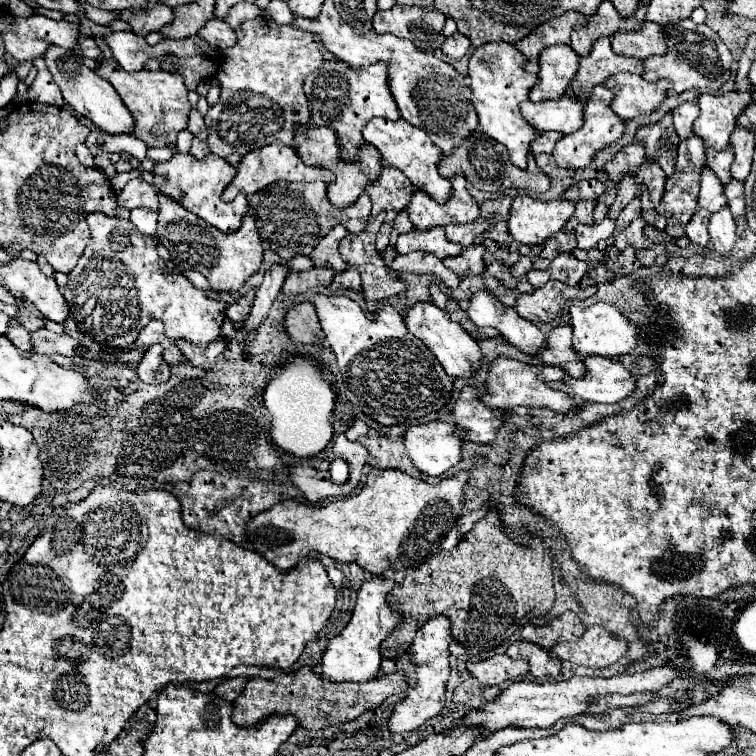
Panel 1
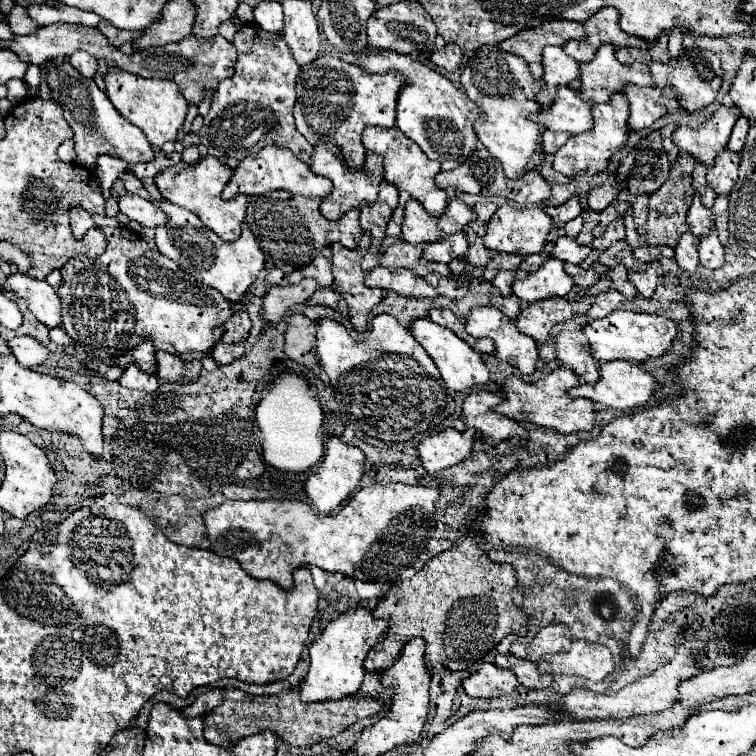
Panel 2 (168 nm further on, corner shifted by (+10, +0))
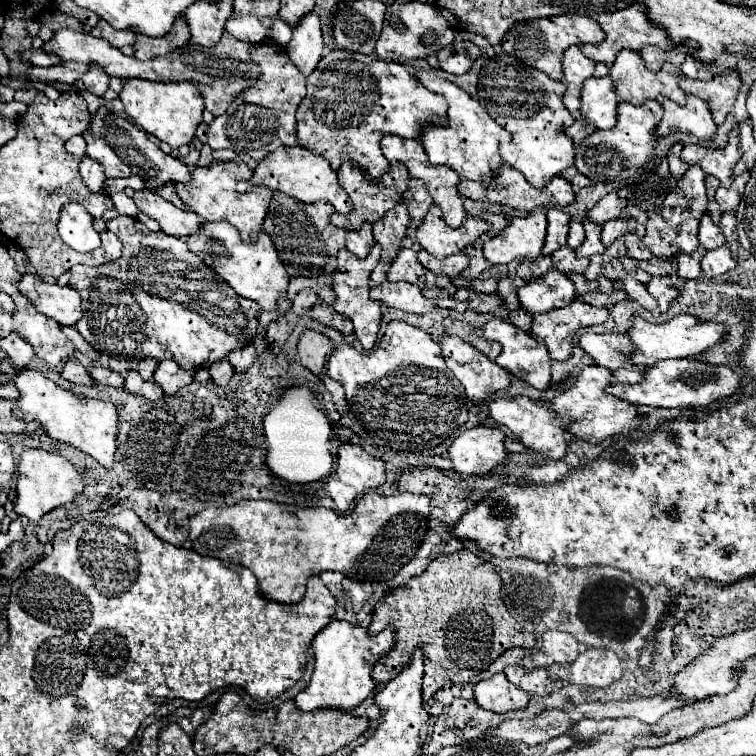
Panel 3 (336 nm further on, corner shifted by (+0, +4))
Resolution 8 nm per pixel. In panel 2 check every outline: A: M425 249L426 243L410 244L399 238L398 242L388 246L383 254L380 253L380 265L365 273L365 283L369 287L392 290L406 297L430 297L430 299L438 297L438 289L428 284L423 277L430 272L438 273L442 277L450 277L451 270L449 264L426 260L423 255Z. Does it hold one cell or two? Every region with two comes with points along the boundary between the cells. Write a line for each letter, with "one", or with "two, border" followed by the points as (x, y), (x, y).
A: two, border (380, 264), (409, 267), (418, 275), (423, 276)

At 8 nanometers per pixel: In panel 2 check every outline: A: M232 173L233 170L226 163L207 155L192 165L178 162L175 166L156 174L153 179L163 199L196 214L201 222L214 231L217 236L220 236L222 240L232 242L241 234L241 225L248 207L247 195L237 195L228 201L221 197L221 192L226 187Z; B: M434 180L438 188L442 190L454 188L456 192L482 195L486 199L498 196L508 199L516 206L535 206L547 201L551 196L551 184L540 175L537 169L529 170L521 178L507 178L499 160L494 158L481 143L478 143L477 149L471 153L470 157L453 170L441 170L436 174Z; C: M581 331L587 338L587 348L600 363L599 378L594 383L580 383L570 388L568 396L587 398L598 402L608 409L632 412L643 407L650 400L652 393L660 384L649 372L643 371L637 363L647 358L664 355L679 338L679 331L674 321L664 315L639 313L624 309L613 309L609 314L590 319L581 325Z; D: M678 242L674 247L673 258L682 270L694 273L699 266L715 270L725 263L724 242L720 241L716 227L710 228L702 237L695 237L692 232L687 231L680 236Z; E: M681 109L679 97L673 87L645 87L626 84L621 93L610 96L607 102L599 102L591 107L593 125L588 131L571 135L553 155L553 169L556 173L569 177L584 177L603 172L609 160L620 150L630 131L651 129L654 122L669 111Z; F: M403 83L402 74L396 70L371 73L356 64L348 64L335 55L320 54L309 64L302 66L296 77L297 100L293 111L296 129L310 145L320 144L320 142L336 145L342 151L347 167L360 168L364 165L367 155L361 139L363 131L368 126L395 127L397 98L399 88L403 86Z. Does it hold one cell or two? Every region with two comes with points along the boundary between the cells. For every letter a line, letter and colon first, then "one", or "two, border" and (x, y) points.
A: one
B: one
C: two, border (636, 363), (623, 359), (611, 359), (600, 364)
D: two, border (699, 237), (697, 252), (700, 265)
E: two, border (620, 93), (625, 97), (628, 107), (626, 123), (630, 130)
F: one

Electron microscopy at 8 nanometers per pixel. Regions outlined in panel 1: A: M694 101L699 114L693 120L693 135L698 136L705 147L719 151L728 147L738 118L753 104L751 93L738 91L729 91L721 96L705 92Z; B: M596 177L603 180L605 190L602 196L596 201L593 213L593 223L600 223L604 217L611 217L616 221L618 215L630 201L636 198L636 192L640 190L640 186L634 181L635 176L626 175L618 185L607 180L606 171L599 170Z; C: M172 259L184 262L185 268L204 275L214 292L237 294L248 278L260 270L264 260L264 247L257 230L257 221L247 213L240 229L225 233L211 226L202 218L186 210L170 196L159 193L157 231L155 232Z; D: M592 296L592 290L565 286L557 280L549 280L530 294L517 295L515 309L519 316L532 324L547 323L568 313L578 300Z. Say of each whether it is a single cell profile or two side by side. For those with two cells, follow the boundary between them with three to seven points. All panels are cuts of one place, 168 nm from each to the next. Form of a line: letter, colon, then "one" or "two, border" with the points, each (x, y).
A: one
B: two, border (618, 185), (614, 200), (607, 211), (607, 216)
C: one
D: one

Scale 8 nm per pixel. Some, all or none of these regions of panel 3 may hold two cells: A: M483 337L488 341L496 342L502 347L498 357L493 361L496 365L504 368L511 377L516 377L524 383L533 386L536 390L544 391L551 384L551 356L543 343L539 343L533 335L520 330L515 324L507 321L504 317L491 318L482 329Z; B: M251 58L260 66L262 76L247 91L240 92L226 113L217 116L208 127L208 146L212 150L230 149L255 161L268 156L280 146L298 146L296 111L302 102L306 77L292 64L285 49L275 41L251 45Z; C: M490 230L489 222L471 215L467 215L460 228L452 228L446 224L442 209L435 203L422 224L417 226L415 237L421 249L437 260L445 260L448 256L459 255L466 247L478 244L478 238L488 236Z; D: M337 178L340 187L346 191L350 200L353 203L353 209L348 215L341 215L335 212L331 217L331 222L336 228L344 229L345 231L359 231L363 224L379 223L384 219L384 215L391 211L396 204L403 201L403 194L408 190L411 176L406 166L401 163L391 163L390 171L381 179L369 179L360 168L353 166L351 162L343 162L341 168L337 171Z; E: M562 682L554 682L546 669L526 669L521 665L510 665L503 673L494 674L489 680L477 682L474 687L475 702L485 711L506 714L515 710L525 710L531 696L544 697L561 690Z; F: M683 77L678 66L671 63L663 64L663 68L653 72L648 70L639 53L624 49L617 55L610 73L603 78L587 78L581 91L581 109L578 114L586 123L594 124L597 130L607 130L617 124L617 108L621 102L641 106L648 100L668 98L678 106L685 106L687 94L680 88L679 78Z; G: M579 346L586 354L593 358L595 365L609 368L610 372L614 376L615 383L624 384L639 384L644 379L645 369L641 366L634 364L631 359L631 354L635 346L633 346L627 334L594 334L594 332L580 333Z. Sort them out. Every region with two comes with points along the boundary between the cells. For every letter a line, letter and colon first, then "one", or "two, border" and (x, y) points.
A: one
B: one
C: one
D: one
E: two, border (503, 673), (511, 683), (531, 695)
F: two, border (610, 74), (615, 87), (615, 93), (621, 101)
G: one

